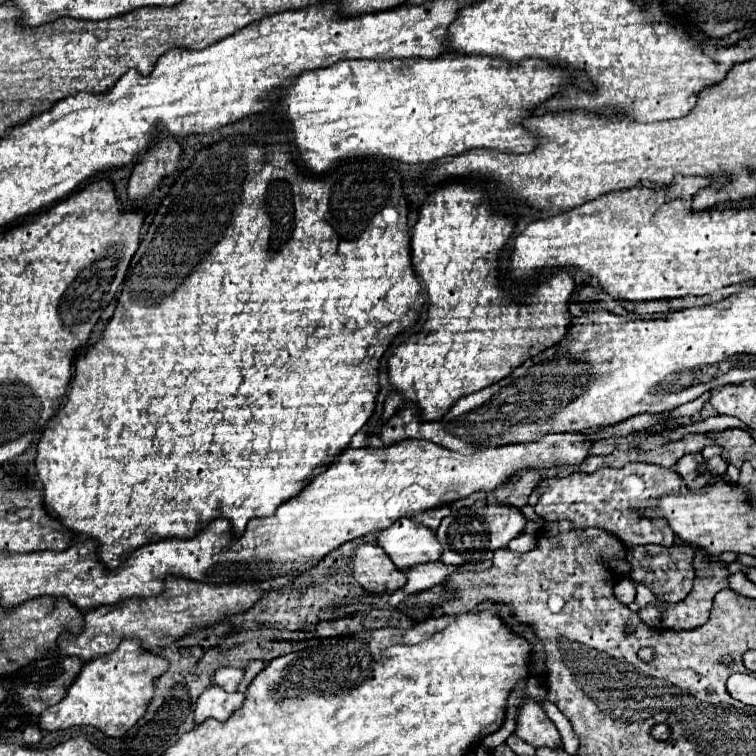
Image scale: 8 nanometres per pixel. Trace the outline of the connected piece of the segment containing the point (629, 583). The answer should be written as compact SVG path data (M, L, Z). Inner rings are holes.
M622 578L614 586L615 597L622 604L628 605L635 600L636 589L632 580L628 578Z

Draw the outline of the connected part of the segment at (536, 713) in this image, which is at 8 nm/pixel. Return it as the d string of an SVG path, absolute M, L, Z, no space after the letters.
M525 700L519 708L519 720L515 734L529 742L533 748L561 748L561 736L555 728L555 724L547 718L543 708L535 704L533 700Z

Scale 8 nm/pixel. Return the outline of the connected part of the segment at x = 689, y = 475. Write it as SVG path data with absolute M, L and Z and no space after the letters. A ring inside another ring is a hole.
M687 454L677 462L675 472L683 478L689 490L701 490L727 472L727 462L723 462L721 456L703 458L701 454Z

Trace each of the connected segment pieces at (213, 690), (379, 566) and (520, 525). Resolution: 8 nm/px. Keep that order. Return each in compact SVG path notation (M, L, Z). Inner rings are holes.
M209 686L197 700L195 706L195 722L201 724L207 718L217 718L217 720L225 720L229 718L241 704L243 704L243 694L239 692L225 692L219 690L219 686Z
M363 544L353 554L353 576L371 594L395 592L405 586L405 572L397 570L377 544Z
M475 502L473 506L459 508L451 512L447 518L441 520L437 528L437 538L443 546L441 562L445 564L465 564L465 562L479 562L485 558L491 558L493 550L499 550L509 544L515 536L523 532L527 524L527 518L513 508L511 504L499 504L499 502Z

